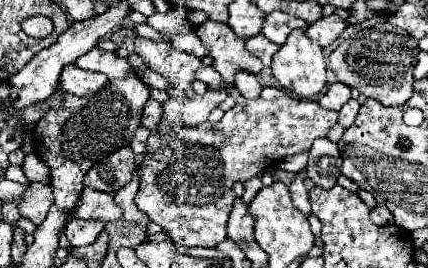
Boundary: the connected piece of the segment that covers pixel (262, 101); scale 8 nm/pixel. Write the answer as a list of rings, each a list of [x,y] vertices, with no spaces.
[[[263,88],[261,96],[255,100],[243,98],[237,90],[230,95],[237,104],[233,110],[225,112],[221,122],[205,122],[195,128],[165,128],[163,132],[171,144],[165,150],[147,152],[141,160],[141,186],[135,196],[135,204],[143,214],[149,216],[151,222],[159,224],[163,232],[167,232],[177,248],[215,248],[219,242],[223,242],[227,238],[227,216],[233,206],[233,184],[261,176],[269,164],[277,164],[287,156],[309,150],[313,140],[325,138],[329,128],[337,124],[337,112],[321,108],[315,100],[291,98],[281,88]]]

